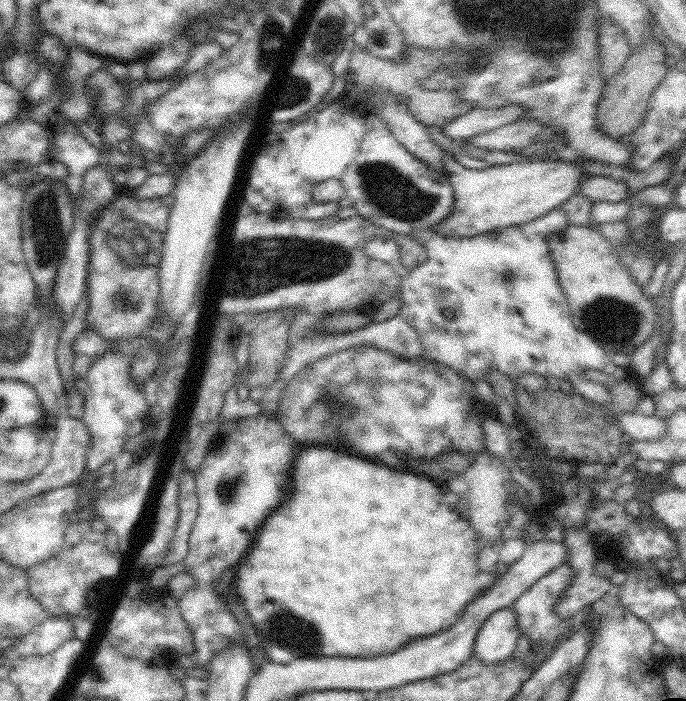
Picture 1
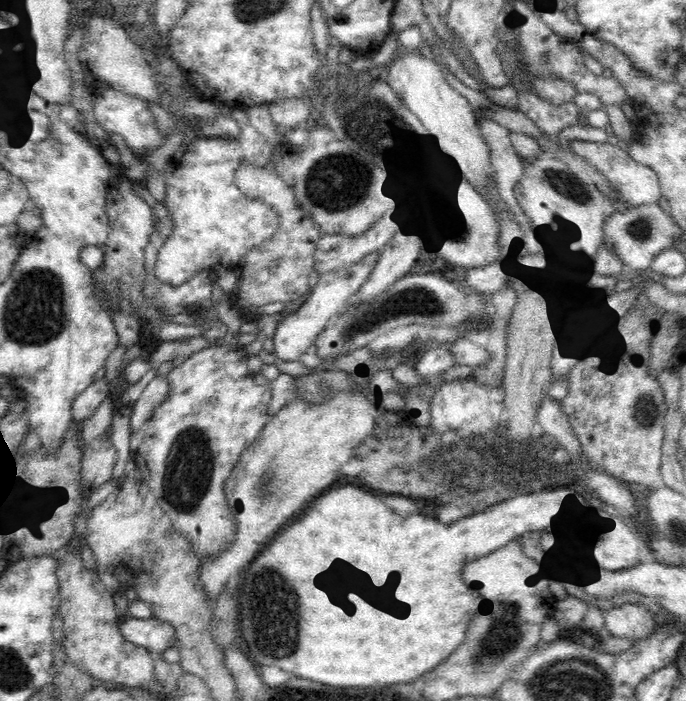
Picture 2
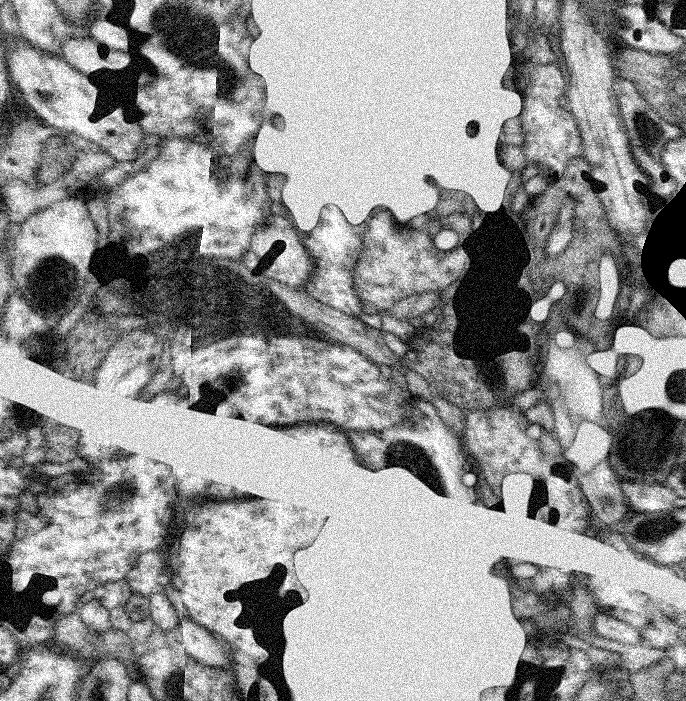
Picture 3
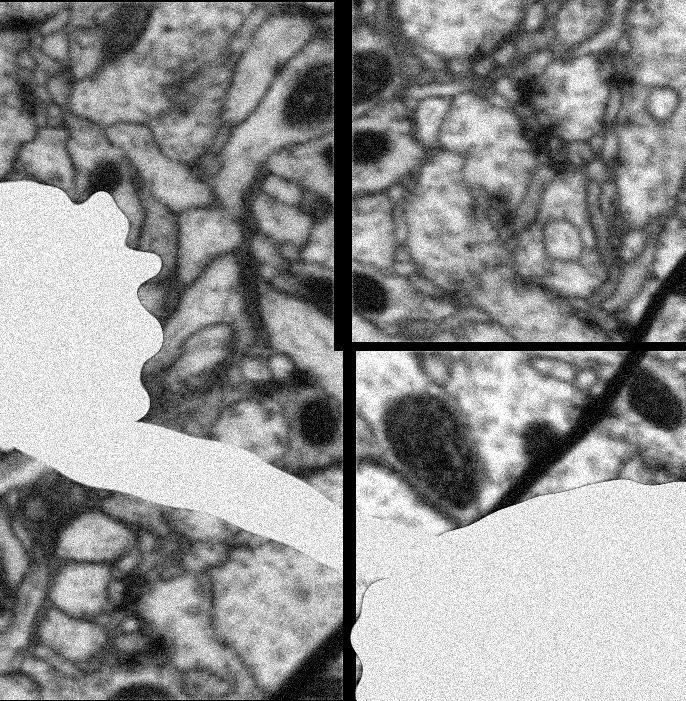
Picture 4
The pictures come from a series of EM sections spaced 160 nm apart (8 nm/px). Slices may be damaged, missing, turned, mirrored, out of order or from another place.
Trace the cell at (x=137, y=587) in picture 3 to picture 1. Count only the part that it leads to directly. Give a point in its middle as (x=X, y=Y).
(x=536, y=606)

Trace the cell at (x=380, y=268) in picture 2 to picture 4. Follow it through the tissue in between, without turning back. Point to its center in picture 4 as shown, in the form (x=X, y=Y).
(x=285, y=224)

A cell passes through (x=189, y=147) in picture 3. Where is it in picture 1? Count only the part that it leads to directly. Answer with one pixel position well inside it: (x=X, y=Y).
(x=506, y=300)

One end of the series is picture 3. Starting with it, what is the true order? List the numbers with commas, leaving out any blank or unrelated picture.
3, 1, 4, 2

